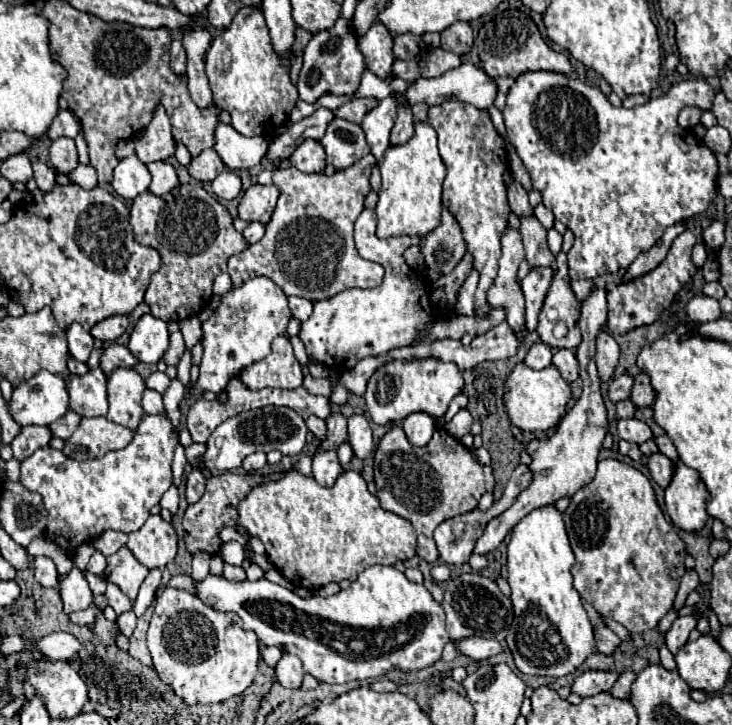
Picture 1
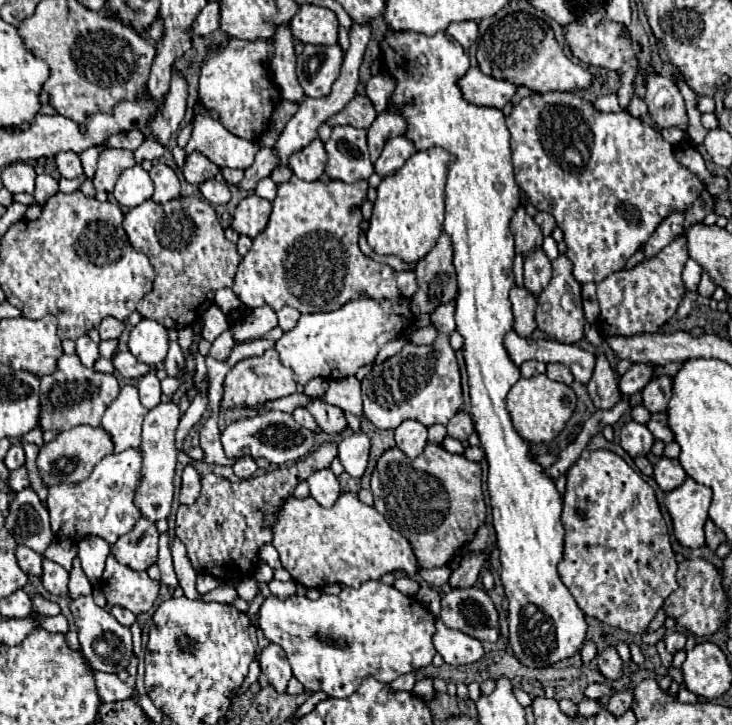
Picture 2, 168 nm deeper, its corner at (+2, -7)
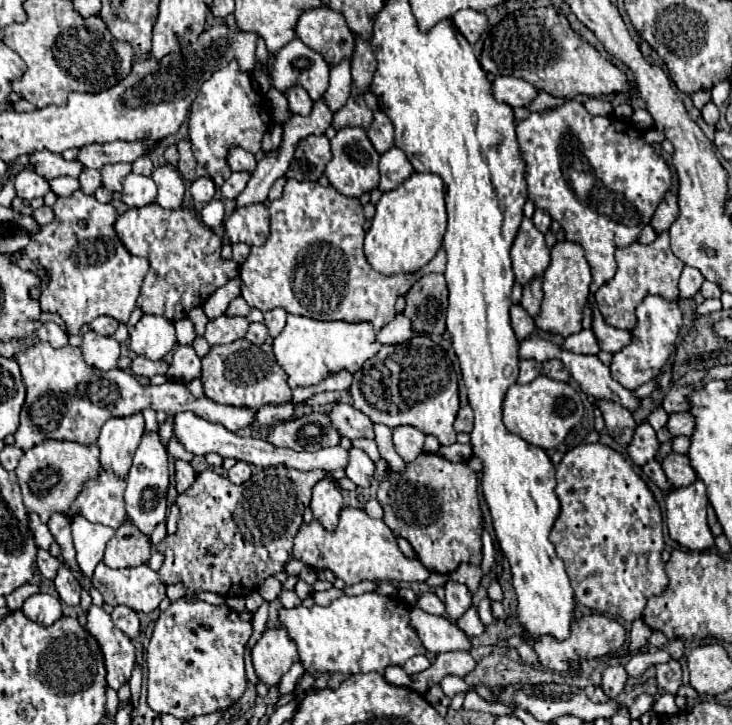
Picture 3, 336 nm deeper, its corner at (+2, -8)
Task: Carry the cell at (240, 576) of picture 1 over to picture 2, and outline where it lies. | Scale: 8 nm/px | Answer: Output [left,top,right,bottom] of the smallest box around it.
[236,578,260,602]

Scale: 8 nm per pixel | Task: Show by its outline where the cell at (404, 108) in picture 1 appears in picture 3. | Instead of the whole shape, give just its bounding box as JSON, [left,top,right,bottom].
[378,147,414,191]

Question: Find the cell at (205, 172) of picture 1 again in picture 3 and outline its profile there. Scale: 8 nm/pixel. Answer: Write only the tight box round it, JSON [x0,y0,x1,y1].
[178,141,208,181]

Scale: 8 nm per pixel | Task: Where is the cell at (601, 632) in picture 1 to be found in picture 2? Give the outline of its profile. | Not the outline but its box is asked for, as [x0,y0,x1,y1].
[598,648,624,680]

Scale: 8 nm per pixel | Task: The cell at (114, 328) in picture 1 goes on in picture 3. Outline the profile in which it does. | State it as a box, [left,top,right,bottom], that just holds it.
[90,315,118,337]

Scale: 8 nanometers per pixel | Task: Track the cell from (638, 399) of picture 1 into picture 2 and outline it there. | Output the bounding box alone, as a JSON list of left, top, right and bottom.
[642,376,672,412]

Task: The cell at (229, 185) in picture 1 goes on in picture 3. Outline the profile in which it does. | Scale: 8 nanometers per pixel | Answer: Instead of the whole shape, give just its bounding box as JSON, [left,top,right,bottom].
[190,177,216,203]

